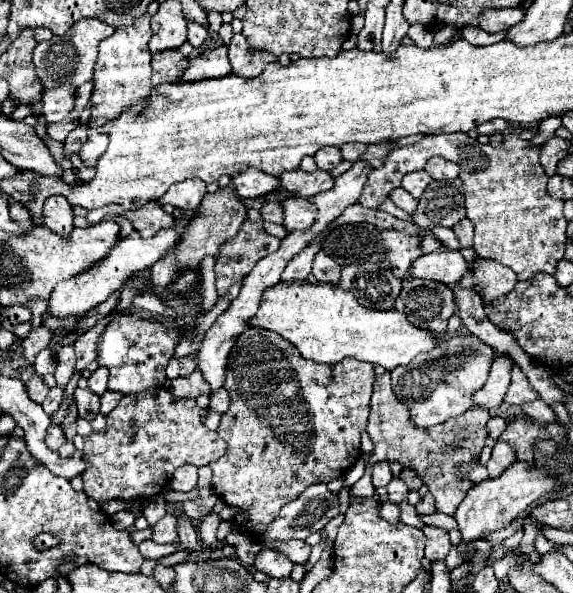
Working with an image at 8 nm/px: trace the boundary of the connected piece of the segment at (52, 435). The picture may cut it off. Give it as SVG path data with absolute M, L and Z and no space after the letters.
M50 426L48 432L46 432L46 446L48 446L50 450L58 450L64 442L66 442L66 438L64 438L64 434L62 434L62 428Z

